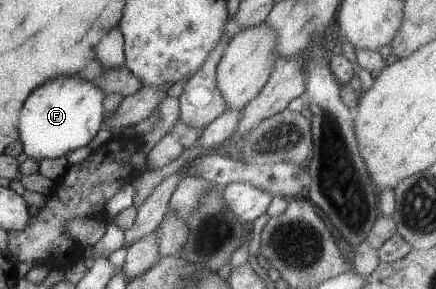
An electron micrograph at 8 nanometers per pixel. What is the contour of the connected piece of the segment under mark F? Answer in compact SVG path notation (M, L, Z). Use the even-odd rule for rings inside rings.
M77 76L49 79L33 89L19 111L19 119L23 121L17 125L16 136L22 145L22 154L38 162L65 157L68 152L86 146L104 127L104 97L101 89L95 89L93 83L77 79Z

